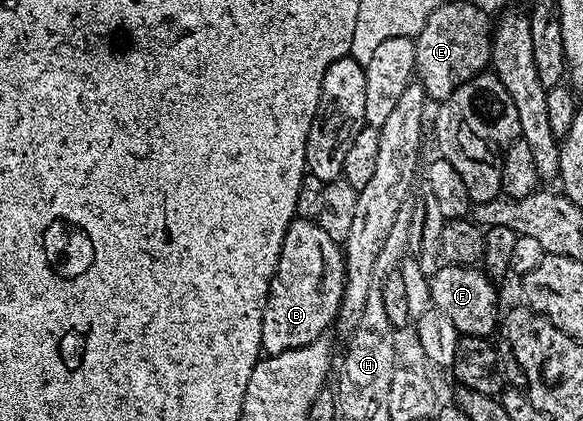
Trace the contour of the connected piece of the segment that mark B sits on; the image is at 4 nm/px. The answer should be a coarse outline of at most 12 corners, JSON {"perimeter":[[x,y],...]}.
{"perimeter":[[317,221],[286,229],[262,313],[267,355],[331,329],[344,250]]}

